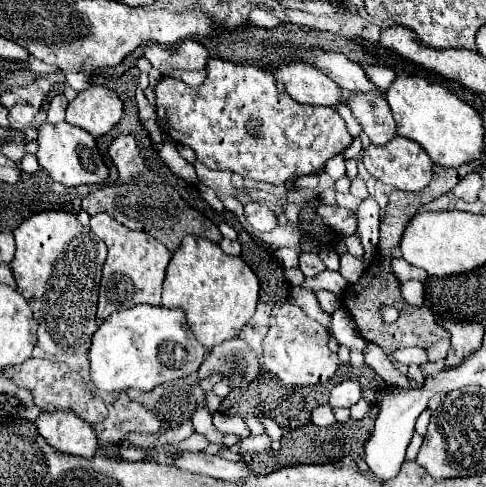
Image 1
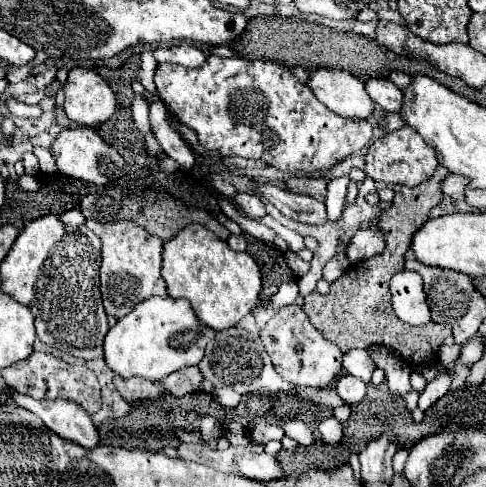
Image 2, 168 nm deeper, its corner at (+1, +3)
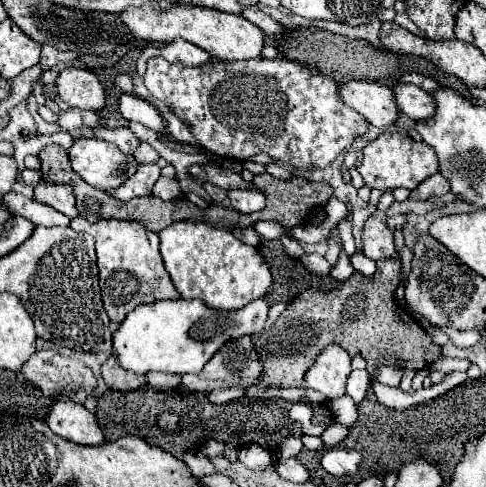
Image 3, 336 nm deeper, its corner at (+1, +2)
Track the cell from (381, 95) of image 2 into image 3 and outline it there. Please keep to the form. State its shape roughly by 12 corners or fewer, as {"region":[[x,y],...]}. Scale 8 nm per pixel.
{"region":[[396,85],[396,103],[412,119],[434,115],[432,93]]}

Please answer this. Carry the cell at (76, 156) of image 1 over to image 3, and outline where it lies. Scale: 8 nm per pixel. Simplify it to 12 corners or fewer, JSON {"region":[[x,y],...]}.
{"region":[[78,139],[72,169],[92,187],[110,191],[138,163],[114,143]]}

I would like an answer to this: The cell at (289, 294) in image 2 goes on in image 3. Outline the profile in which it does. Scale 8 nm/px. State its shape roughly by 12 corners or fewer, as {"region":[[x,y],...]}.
{"region":[[156,301],[114,333],[124,369],[198,373],[228,339],[260,333],[268,305],[218,313]]}

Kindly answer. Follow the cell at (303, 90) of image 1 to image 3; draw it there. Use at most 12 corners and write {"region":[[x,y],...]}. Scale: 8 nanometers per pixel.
{"region":[[370,81],[340,85],[348,107],[374,127],[400,115],[392,87]]}

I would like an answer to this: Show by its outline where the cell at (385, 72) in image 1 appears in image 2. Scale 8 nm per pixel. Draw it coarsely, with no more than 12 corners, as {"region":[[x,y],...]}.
{"region":[[400,70],[386,76],[394,86],[406,88],[412,80],[410,74]]}

